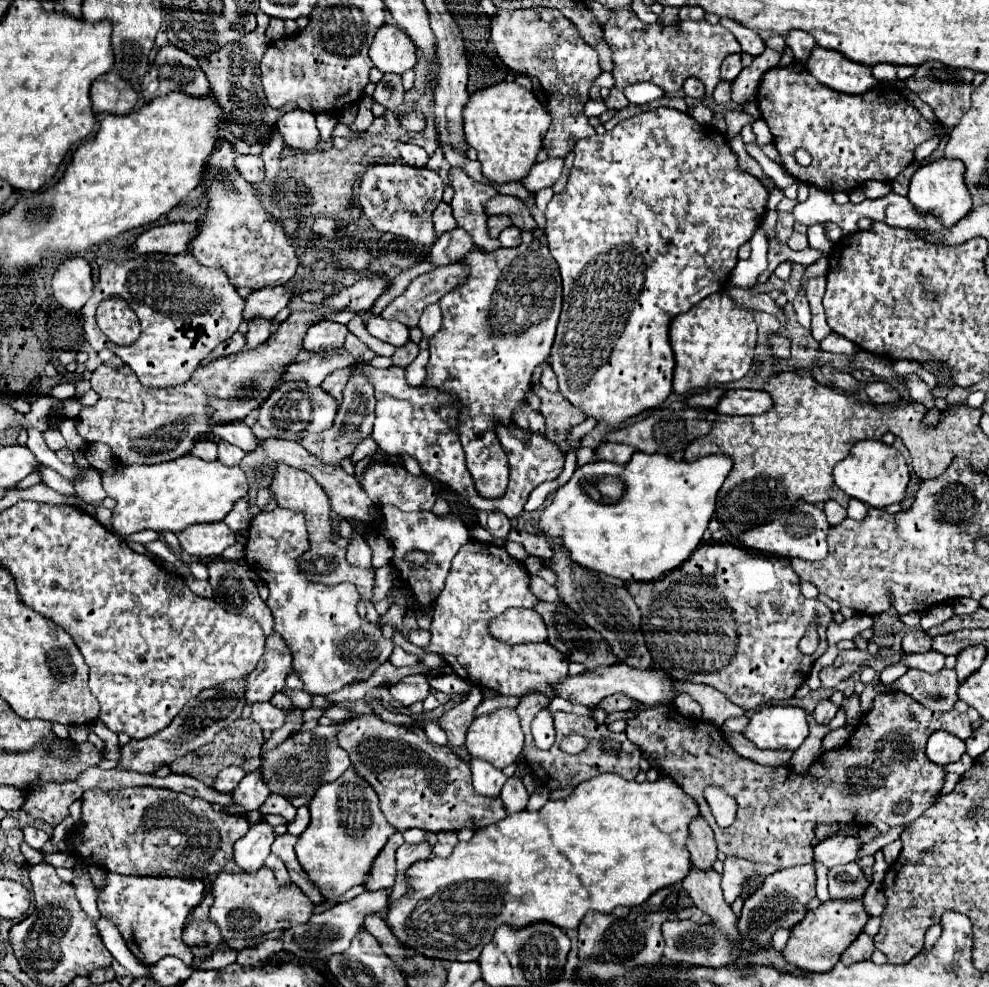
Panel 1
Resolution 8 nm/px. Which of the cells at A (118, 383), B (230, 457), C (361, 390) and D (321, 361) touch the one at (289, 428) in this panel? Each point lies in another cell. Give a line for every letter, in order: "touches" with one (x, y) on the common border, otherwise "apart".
A: touches (270, 393)
B: apart
C: touches (324, 429)
D: touches (302, 380)

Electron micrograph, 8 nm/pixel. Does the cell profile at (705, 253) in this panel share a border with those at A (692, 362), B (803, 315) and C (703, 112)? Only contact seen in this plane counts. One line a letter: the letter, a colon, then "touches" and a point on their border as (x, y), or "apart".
A: touches (669, 336)
B: apart
C: touches (697, 121)

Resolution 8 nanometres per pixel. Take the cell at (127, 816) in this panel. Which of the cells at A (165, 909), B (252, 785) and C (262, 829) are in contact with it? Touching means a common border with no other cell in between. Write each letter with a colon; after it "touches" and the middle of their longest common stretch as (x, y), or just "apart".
A: touches (155, 876)
B: touches (232, 814)
C: touches (239, 839)

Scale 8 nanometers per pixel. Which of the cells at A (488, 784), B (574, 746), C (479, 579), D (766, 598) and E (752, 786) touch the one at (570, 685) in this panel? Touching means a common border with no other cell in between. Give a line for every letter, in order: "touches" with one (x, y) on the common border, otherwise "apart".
A: apart
B: apart
C: touches (556, 683)
D: touches (661, 669)
E: touches (652, 705)

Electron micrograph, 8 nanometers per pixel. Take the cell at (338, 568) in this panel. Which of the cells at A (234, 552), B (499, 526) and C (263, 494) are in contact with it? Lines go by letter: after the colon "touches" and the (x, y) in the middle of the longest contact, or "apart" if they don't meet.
A: apart
B: apart
C: touches (273, 492)

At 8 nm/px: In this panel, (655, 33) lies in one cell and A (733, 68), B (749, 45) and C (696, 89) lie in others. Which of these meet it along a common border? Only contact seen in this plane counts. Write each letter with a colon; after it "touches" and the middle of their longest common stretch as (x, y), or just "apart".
A: touches (723, 60)
B: touches (732, 34)
C: touches (699, 81)

